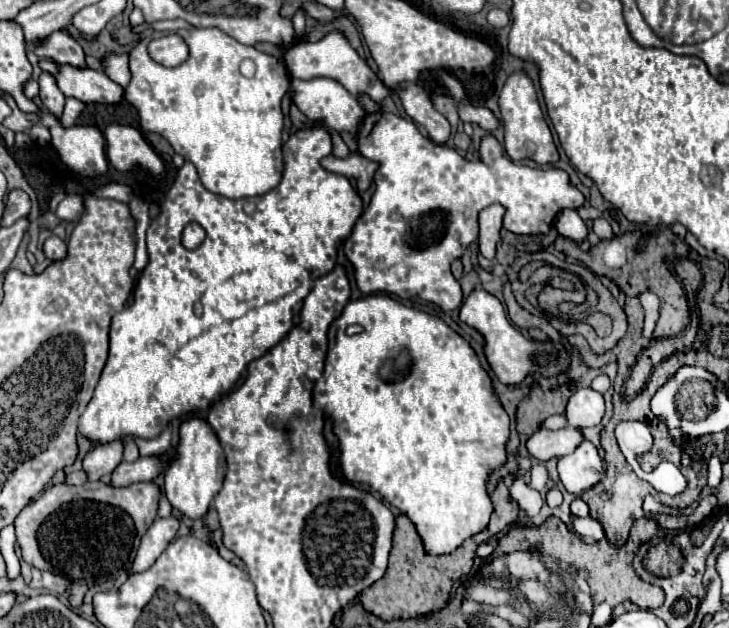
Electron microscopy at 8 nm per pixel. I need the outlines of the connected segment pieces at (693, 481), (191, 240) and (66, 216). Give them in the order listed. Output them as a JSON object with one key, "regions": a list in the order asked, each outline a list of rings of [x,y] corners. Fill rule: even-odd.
{"regions":[[[[681,466],[681,472],[683,472],[683,476],[687,478],[687,488],[685,488],[683,494],[679,494],[679,496],[673,498],[677,510],[683,510],[683,508],[691,506],[691,504],[699,498],[703,486],[707,484],[707,470],[705,470],[705,468],[699,468],[699,466],[683,468],[683,466]]],[[[189,222],[181,234],[181,244],[187,248],[187,250],[193,250],[197,248],[201,242],[205,240],[205,230],[197,224],[197,222]]],[[[67,196],[63,202],[57,206],[57,218],[59,220],[79,220],[83,214],[83,198],[81,196]]]]}

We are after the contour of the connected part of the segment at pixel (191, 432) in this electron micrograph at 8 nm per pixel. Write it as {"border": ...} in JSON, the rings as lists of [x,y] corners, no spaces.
{"border":[[[191,418],[181,424],[181,442],[175,448],[177,458],[171,462],[167,474],[165,474],[165,496],[171,502],[175,510],[179,510],[183,516],[197,520],[207,514],[215,494],[223,486],[223,478],[227,472],[227,462],[223,448],[213,434],[211,426],[201,418]]]}

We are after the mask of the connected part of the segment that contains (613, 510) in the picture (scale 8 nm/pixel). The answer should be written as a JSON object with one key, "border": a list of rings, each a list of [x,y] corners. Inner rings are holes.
{"border":[[[609,420],[607,426],[603,428],[603,434],[601,434],[601,444],[605,448],[605,478],[603,478],[603,482],[599,482],[599,486],[593,486],[591,490],[581,494],[581,498],[591,508],[591,516],[601,522],[607,540],[615,548],[621,548],[627,542],[633,522],[637,518],[645,516],[643,508],[641,508],[643,506],[643,498],[633,498],[633,470],[627,464],[625,456],[621,454],[619,446],[617,446],[617,440],[615,440],[615,426],[619,422],[623,422],[623,420]],[[635,500],[639,500],[639,502],[635,502]]]}

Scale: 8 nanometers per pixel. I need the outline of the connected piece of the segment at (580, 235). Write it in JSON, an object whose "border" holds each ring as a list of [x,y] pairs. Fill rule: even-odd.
{"border":[[[563,210],[559,214],[559,218],[555,220],[555,228],[561,236],[571,238],[573,242],[581,244],[587,240],[587,230],[585,230],[585,222],[581,220],[581,216],[575,210]]]}

